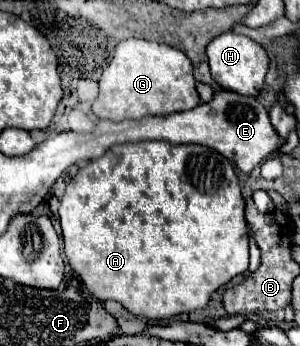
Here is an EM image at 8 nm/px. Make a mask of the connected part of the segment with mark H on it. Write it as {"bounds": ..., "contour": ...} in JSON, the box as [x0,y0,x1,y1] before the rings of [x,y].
{"bounds":[207,31,269,97],"contour":[[[227,31],[227,33],[221,33],[219,37],[215,37],[207,45],[207,57],[209,57],[209,67],[211,67],[211,77],[223,89],[237,91],[239,95],[249,95],[249,97],[259,95],[263,81],[265,81],[267,67],[269,67],[269,55],[265,53],[265,49],[261,49],[259,43],[255,43],[253,39],[249,39],[245,35]]]}

